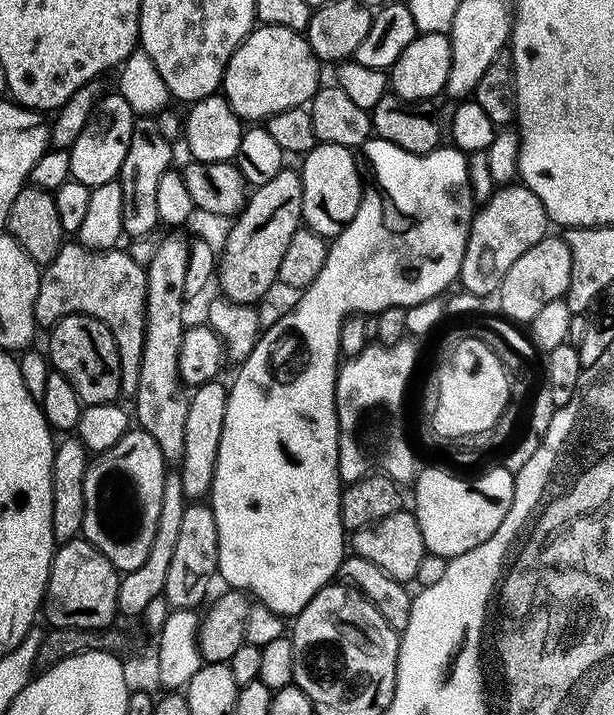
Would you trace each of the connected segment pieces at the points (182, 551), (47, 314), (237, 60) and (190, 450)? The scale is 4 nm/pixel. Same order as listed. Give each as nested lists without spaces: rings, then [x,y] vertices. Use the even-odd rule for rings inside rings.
[[[190,504],[184,509],[182,523],[179,526],[178,540],[170,558],[163,595],[171,609],[195,609],[208,592],[208,586],[215,577],[217,562],[217,524],[211,507],[203,504]]]
[[[79,242],[65,243],[58,255],[43,269],[40,289],[36,295],[36,318],[41,325],[51,326],[62,316],[83,314],[94,316],[109,328],[120,351],[120,374],[125,385],[137,382],[140,359],[143,356],[145,308],[147,306],[147,274],[143,263],[139,264],[128,252],[119,250],[93,251]]]
[[[280,24],[256,26],[228,59],[228,67],[224,69],[222,77],[222,92],[237,116],[245,121],[252,120],[248,122],[260,122],[273,116],[275,112],[307,105],[318,91],[316,67],[316,55],[312,53],[307,39],[297,29],[284,28]]]
[[[213,378],[207,384],[195,385],[193,395],[191,394],[188,401],[188,409],[186,410],[185,424],[185,448],[182,457],[184,465],[178,469],[180,478],[180,486],[184,489],[184,495],[189,501],[196,502],[201,498],[207,497],[212,491],[212,475],[216,472],[216,455],[218,454],[218,446],[222,438],[222,430],[224,429],[224,419],[226,418],[226,406],[228,405],[229,389],[219,384],[219,379]]]

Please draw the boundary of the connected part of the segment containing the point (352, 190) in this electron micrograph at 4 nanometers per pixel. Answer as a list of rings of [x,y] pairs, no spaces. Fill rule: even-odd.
[[[320,142],[311,151],[305,153],[304,164],[300,166],[303,182],[303,210],[301,212],[303,223],[325,238],[334,238],[339,235],[341,229],[352,220],[357,212],[363,196],[362,176],[358,174],[352,155],[354,155],[353,151],[342,147],[341,144]]]

